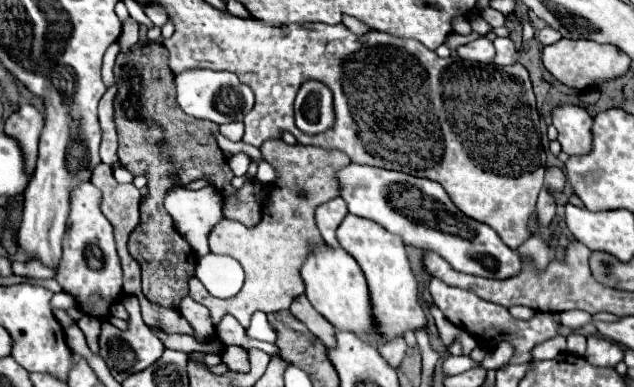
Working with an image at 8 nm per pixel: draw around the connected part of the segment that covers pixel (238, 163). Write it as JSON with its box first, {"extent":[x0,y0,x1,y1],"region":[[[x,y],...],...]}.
{"extent":[228,153,251,177],"region":[[[236,153],[228,160],[228,164],[234,175],[240,177],[247,173],[251,160],[245,153]]]}

